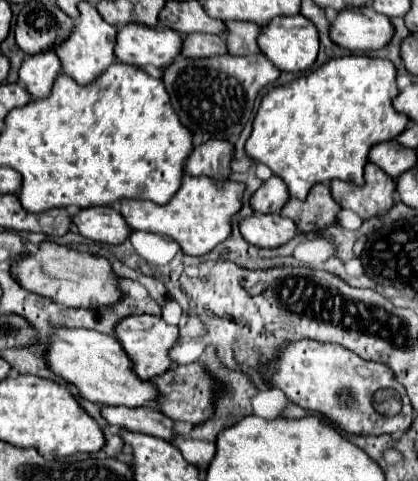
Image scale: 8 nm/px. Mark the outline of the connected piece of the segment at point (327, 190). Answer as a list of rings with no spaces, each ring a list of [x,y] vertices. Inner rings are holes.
[[[319,183],[309,191],[303,203],[299,199],[289,199],[287,205],[281,209],[281,215],[293,219],[299,231],[313,233],[327,229],[329,225],[337,225],[339,211],[341,207],[331,195],[331,185]]]

